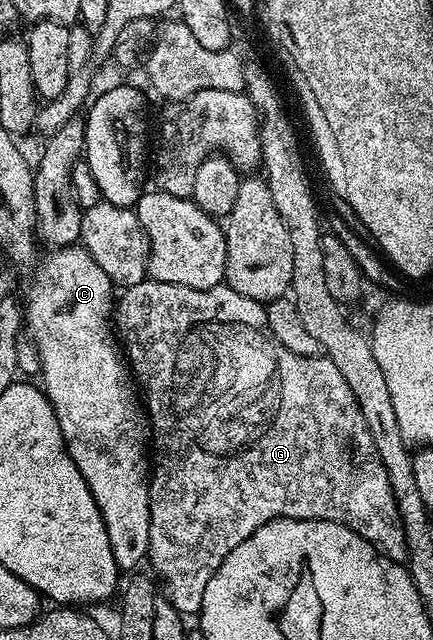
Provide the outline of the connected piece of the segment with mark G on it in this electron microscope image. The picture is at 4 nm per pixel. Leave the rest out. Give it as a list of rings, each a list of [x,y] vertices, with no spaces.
[[[145,280],[145,281],[143,281],[143,282],[142,282],[142,283],[141,283],[141,284],[133,284],[133,285],[132,285],[132,286],[129,286],[129,287],[126,287],[126,289],[124,289],[124,290],[123,290],[123,291],[122,291],[122,293],[120,293],[120,294],[123,294],[123,295],[121,295],[121,296],[120,296],[120,298],[119,298],[119,295],[118,295],[118,298],[117,298],[117,305],[116,305],[116,306],[115,306],[115,307],[114,307],[114,310],[113,310],[113,322],[114,322],[114,325],[115,325],[115,326],[116,326],[116,327],[117,327],[117,338],[118,338],[118,341],[119,341],[119,342],[120,342],[120,343],[121,343],[121,350],[122,350],[122,353],[123,353],[123,354],[124,354],[124,355],[125,355],[125,358],[126,358],[126,361],[127,361],[127,362],[128,362],[128,363],[129,363],[129,369],[130,369],[130,371],[131,371],[131,373],[132,373],[132,375],[133,375],[133,378],[134,378],[134,381],[135,381],[135,382],[136,382],[136,383],[137,383],[137,386],[138,386],[138,389],[139,389],[139,390],[140,390],[140,391],[141,391],[141,398],[142,398],[142,401],[143,401],[143,402],[144,402],[144,403],[145,403],[145,409],[146,409],[146,411],[147,411],[147,417],[148,417],[148,419],[149,419],[149,431],[150,431],[150,437],[151,437],[151,438],[152,438],[152,439],[153,439],[153,469],[152,469],[152,470],[151,470],[151,471],[150,471],[150,496],[151,496],[151,515],[150,515],[150,516],[149,516],[149,544],[148,544],[148,552],[147,552],[147,558],[148,558],[148,559],[149,559],[149,564],[150,564],[150,562],[151,562],[151,566],[152,566],[152,568],[153,568],[153,569],[155,569],[155,570],[156,570],[156,572],[157,572],[157,573],[159,573],[159,578],[160,578],[160,579],[159,579],[159,578],[158,578],[158,581],[159,581],[159,582],[160,582],[160,583],[161,583],[161,586],[162,586],[162,582],[161,582],[161,581],[163,581],[163,586],[164,586],[164,588],[165,588],[165,589],[167,589],[167,590],[164,590],[164,591],[165,591],[165,597],[167,597],[167,598],[168,598],[168,600],[170,600],[170,601],[171,601],[171,603],[172,603],[172,604],[173,604],[173,608],[177,608],[177,612],[178,612],[178,613],[179,613],[179,614],[182,614],[182,615],[184,615],[184,616],[190,616],[190,614],[191,614],[191,616],[195,616],[195,615],[198,615],[198,613],[199,613],[199,609],[200,609],[200,608],[201,608],[201,600],[205,600],[205,584],[209,584],[209,580],[210,580],[210,579],[211,579],[211,577],[212,577],[212,576],[213,576],[213,572],[217,572],[217,568],[221,568],[221,564],[222,564],[222,563],[223,563],[223,561],[224,561],[224,560],[225,560],[225,556],[229,556],[229,552],[233,552],[233,548],[237,548],[237,544],[241,544],[241,540],[249,540],[249,536],[253,536],[253,532],[257,532],[257,528],[261,528],[261,527],[262,527],[262,526],[265,526],[265,525],[267,525],[267,522],[268,522],[268,521],[269,521],[269,520],[273,520],[273,519],[274,519],[274,518],[300,518],[300,519],[301,519],[301,520],[329,520],[329,521],[330,521],[330,522],[336,522],[336,523],[337,523],[337,524],[341,524],[341,525],[342,525],[342,526],[347,526],[347,527],[349,527],[349,528],[350,528],[350,530],[352,530],[352,531],[353,531],[353,532],[357,532],[357,533],[358,533],[358,534],[360,534],[360,536],[362,536],[362,538],[364,538],[364,539],[365,539],[365,541],[367,541],[367,542],[370,542],[370,543],[371,543],[371,545],[372,545],[372,546],[374,546],[374,547],[375,547],[375,549],[376,549],[376,550],[378,550],[378,551],[379,551],[379,553],[381,553],[381,554],[384,554],[384,555],[385,555],[385,557],[386,557],[386,558],[391,558],[391,559],[392,559],[392,560],[394,560],[394,562],[403,562],[403,561],[404,561],[404,559],[406,559],[406,557],[407,557],[407,541],[406,541],[406,540],[405,540],[405,536],[404,536],[404,535],[403,535],[403,521],[401,521],[401,520],[400,520],[400,518],[399,518],[399,510],[398,510],[398,508],[397,508],[397,507],[396,507],[396,506],[395,506],[395,497],[394,497],[394,496],[393,496],[393,488],[392,488],[392,487],[391,487],[391,485],[390,485],[390,484],[389,484],[389,476],[388,476],[388,475],[387,475],[387,472],[386,472],[386,470],[385,470],[385,464],[383,464],[383,463],[382,463],[382,462],[381,462],[381,456],[379,456],[379,455],[378,455],[378,452],[377,452],[377,448],[376,448],[376,447],[375,447],[375,444],[374,444],[374,442],[373,442],[373,436],[371,436],[371,435],[370,435],[370,430],[369,430],[369,428],[368,428],[368,427],[367,427],[367,426],[366,426],[366,422],[365,422],[365,417],[364,417],[364,416],[363,416],[363,415],[362,415],[362,412],[361,412],[361,408],[360,408],[360,407],[359,407],[359,406],[358,406],[358,402],[357,402],[357,400],[356,400],[356,399],[355,399],[355,398],[354,398],[354,394],[353,394],[353,392],[351,392],[351,391],[350,391],[350,388],[349,388],[349,384],[348,384],[348,383],[347,383],[347,382],[346,382],[346,380],[345,380],[345,377],[344,377],[344,376],[341,376],[341,372],[339,372],[339,371],[338,371],[338,370],[337,370],[337,366],[336,366],[336,365],[335,365],[335,364],[333,364],[333,363],[332,363],[332,362],[331,362],[331,361],[330,361],[330,359],[329,359],[329,358],[328,358],[328,357],[326,357],[326,356],[316,356],[316,357],[313,357],[313,358],[310,358],[310,357],[309,357],[309,356],[297,356],[297,355],[296,355],[296,354],[294,354],[294,353],[293,353],[293,352],[289,352],[289,348],[285,348],[285,344],[281,344],[281,340],[277,340],[277,336],[273,336],[273,332],[272,332],[272,331],[271,331],[271,329],[270,329],[270,328],[269,328],[269,320],[268,320],[268,319],[267,319],[267,306],[266,306],[266,305],[264,305],[264,303],[261,303],[261,302],[258,302],[258,301],[257,301],[257,300],[253,300],[253,299],[250,299],[250,298],[248,298],[248,297],[247,297],[247,296],[243,296],[243,295],[242,295],[242,294],[241,294],[241,293],[240,293],[240,292],[235,292],[235,291],[234,291],[234,290],[233,290],[233,288],[231,288],[231,287],[229,287],[229,286],[227,286],[227,285],[226,285],[226,284],[220,284],[220,285],[218,285],[218,286],[214,286],[214,287],[213,287],[213,288],[209,288],[209,289],[208,289],[208,290],[198,290],[198,289],[197,289],[197,288],[189,288],[189,287],[188,287],[188,286],[182,286],[182,285],[181,285],[181,284],[165,284],[165,283],[164,283],[164,282],[153,282],[153,281],[150,281],[150,280]]]

